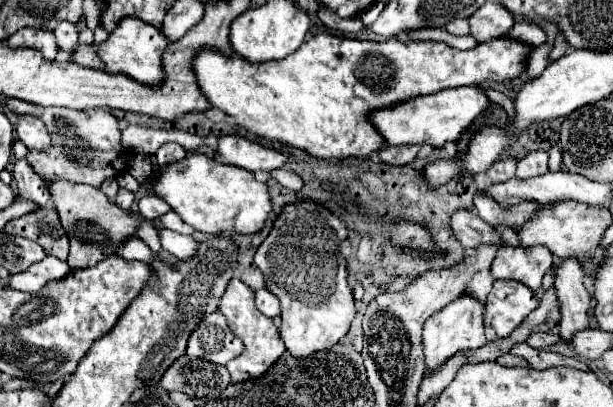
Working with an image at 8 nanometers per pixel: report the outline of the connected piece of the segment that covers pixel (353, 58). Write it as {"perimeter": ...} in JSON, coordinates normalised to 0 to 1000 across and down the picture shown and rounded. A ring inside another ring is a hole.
{"perimeter":[[[519,81],[512,91],[506,91],[499,101],[499,111],[493,111],[493,120],[486,120],[486,130],[476,130],[473,140],[460,145],[460,150],[434,150],[434,160],[401,160],[401,150],[395,150],[392,140],[378,135],[378,140],[369,140],[356,125],[326,125],[320,135],[320,150],[316,150],[316,174],[320,174],[320,189],[323,189],[323,209],[330,219],[330,229],[336,229],[339,248],[362,268],[369,283],[378,283],[388,292],[388,302],[395,312],[401,312],[405,322],[424,332],[424,337],[434,337],[434,342],[450,342],[457,351],[467,351],[467,356],[476,356],[476,361],[486,361],[519,391],[568,391],[568,386],[584,386],[584,391],[600,391],[610,371],[620,371],[623,361],[630,361],[630,346],[626,337],[617,327],[617,317],[607,307],[604,297],[604,278],[610,268],[630,268],[630,263],[643,263],[643,258],[653,258],[666,243],[675,243],[682,233],[705,233],[705,229],[715,229],[721,219],[731,219],[731,214],[754,214],[754,209],[786,209],[793,199],[809,199],[809,204],[822,204],[822,199],[835,199],[842,189],[848,189],[852,179],[858,179],[858,150],[861,150],[861,135],[865,135],[865,111],[861,106],[852,106],[852,101],[842,101],[842,96],[829,96],[829,91],[816,91],[816,96],[803,96],[796,106],[783,106],[777,111],[773,120],[767,125],[747,125],[747,120],[737,120],[731,115],[728,106],[711,106],[711,101],[672,101],[672,96],[659,96],[659,91],[636,91],[636,96],[626,96],[626,101],[584,101],[584,96],[561,96],[561,91],[548,91],[548,86],[538,86],[538,81]]]}

